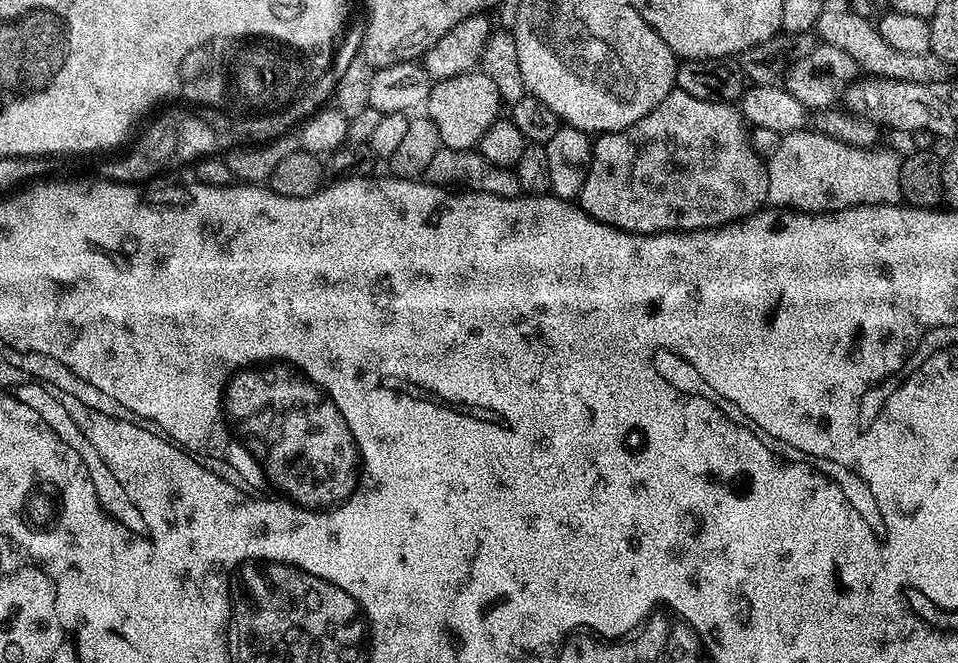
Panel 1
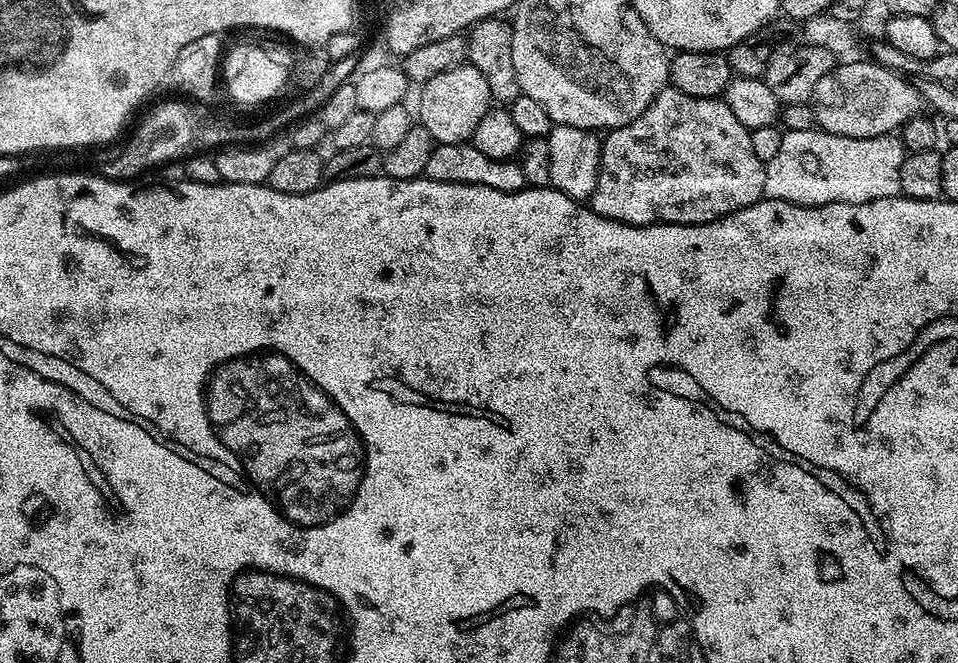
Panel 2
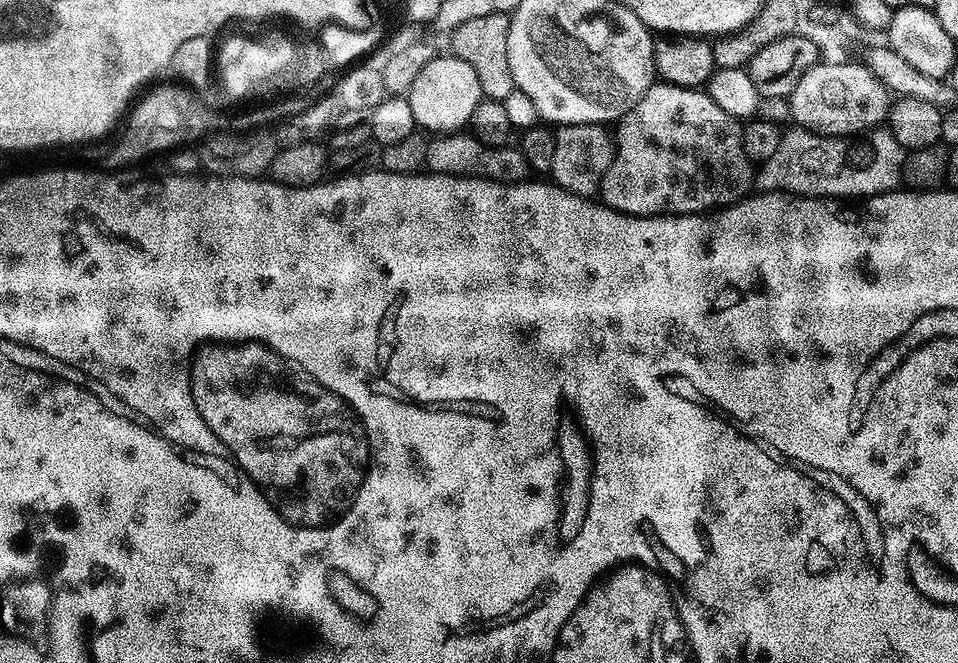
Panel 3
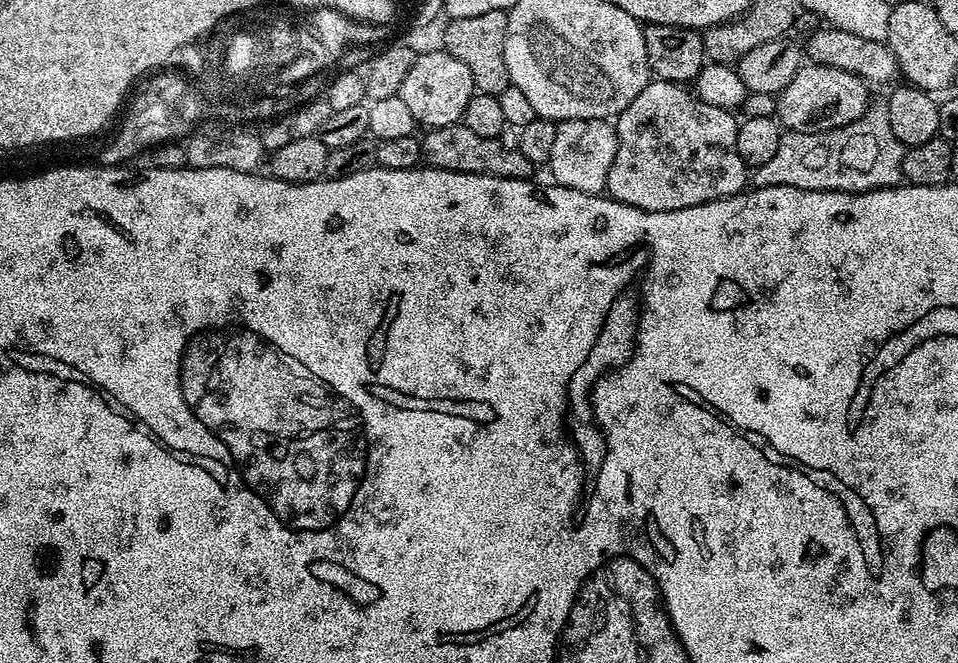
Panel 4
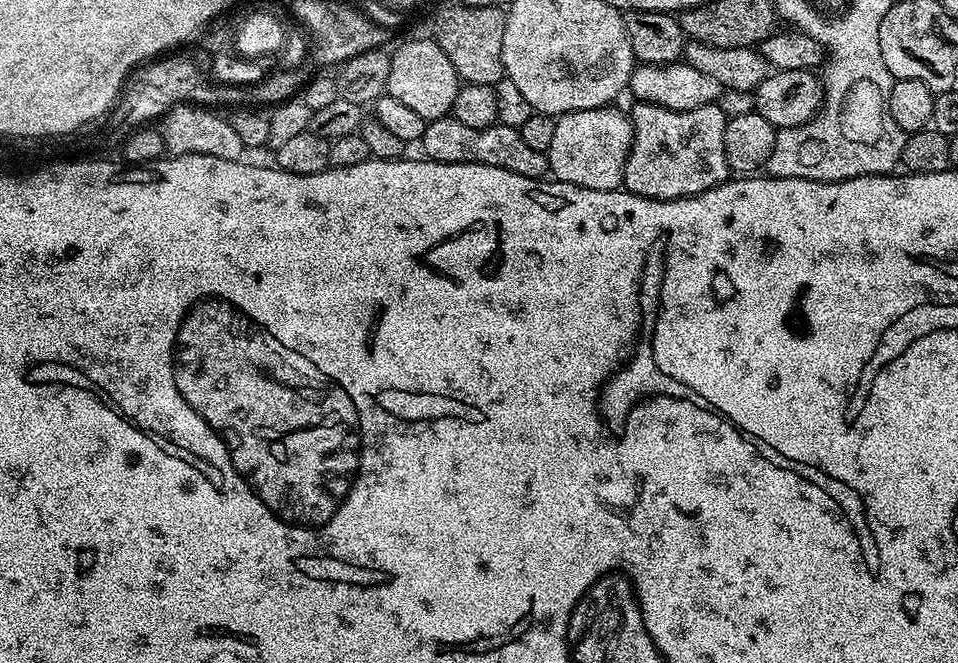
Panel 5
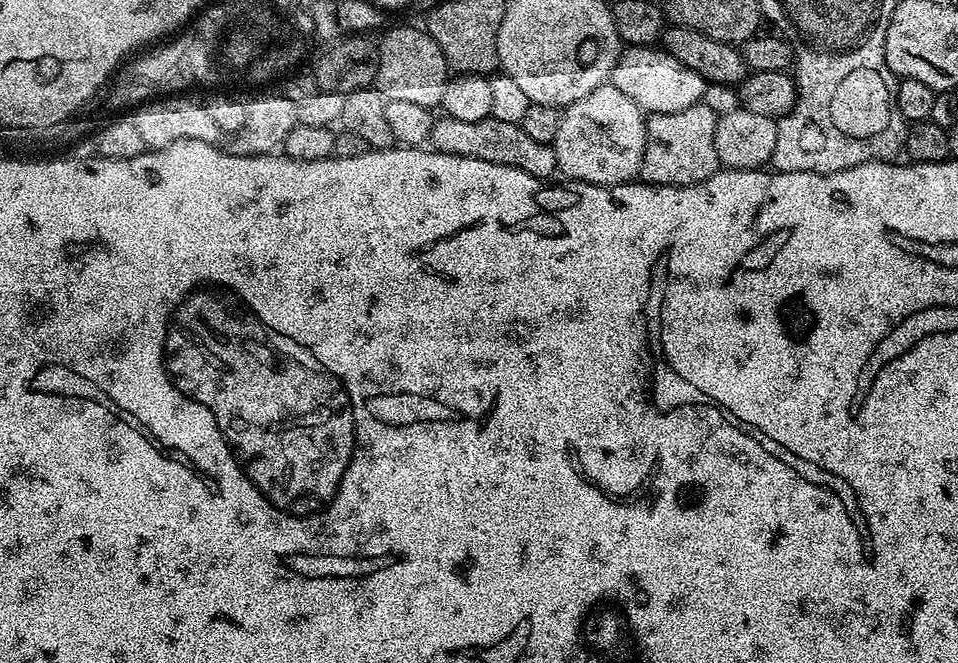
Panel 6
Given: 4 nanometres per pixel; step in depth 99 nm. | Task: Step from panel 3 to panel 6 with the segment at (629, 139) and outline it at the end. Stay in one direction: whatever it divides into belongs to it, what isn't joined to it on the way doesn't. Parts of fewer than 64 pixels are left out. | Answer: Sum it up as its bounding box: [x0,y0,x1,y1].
[639,102,721,184]

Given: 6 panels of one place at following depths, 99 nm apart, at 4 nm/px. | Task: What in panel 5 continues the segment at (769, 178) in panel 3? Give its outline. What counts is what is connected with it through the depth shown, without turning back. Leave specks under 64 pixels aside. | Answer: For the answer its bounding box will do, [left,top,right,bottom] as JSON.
[766,44,906,180]

